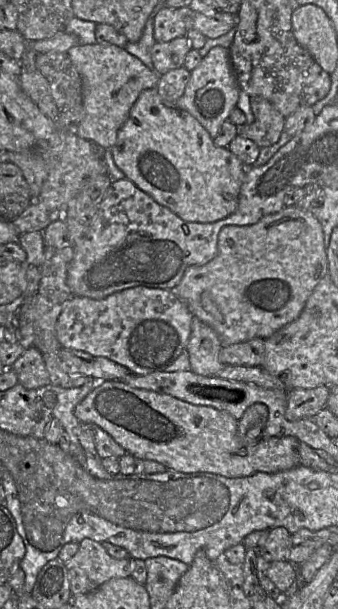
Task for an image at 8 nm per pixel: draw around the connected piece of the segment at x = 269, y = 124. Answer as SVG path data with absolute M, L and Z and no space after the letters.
M251 97L254 122L237 126L237 135L252 140L260 148L278 142L285 126L285 117L266 99Z

